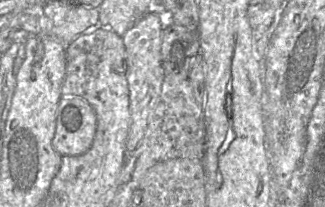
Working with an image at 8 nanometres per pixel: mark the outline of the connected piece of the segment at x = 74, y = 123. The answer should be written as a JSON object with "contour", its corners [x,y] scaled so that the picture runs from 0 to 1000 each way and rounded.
{"contour":[[[191,469],[160,710],[191,758],[255,749],[280,715],[295,623],[292,531],[258,473]]]}

